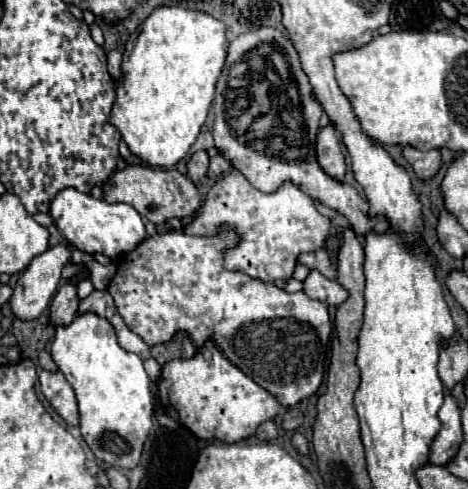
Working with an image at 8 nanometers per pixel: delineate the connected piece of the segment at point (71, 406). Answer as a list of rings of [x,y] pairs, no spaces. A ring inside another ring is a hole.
[[[41,372],[39,374],[41,392],[55,412],[67,422],[67,426],[79,426],[79,410],[71,384],[65,380],[63,372]]]

